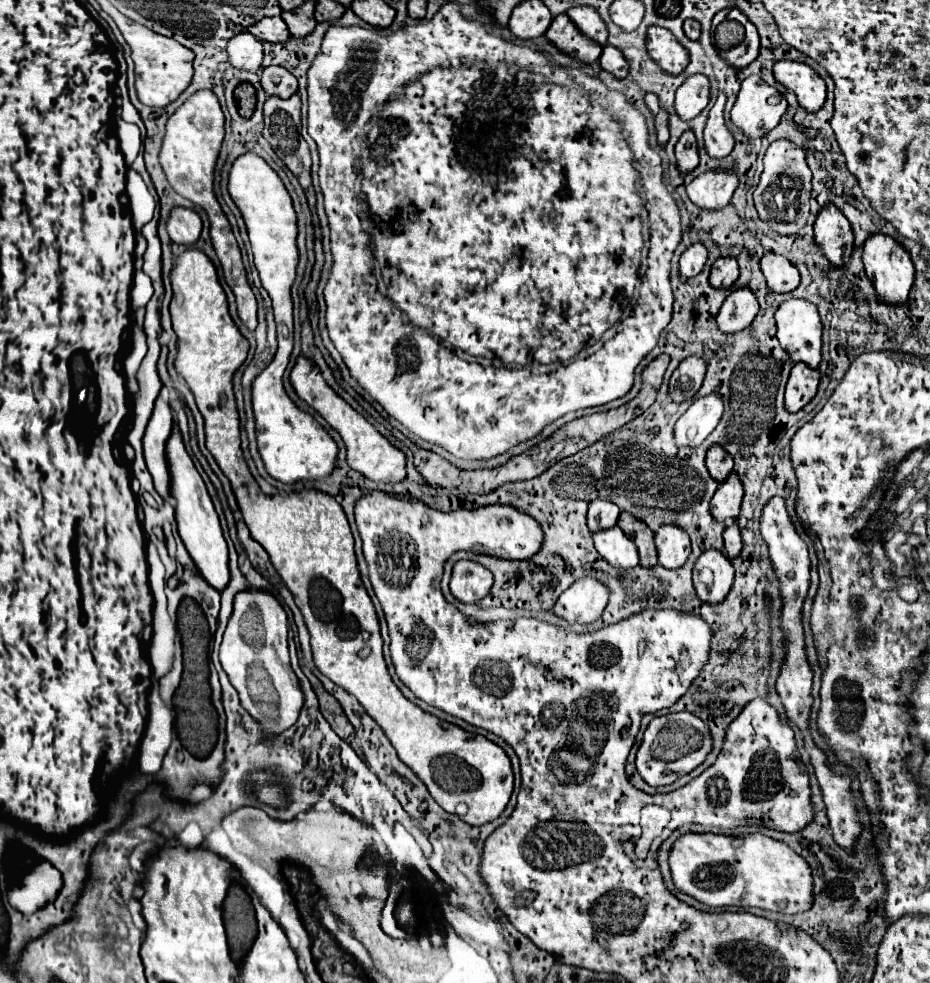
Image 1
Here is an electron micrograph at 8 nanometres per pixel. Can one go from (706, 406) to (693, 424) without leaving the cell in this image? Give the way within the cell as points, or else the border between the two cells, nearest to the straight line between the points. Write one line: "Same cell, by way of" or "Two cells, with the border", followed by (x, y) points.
Same cell, by way of (705, 418)

